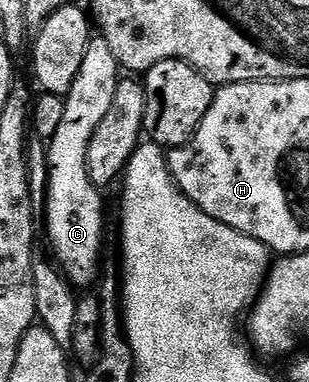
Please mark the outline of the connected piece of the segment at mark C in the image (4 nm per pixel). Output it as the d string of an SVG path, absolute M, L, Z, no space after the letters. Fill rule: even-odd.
M102 36L92 37L89 48L85 48L85 60L81 60L81 72L77 72L73 88L69 88L63 98L65 113L61 125L46 143L49 164L49 184L45 199L47 234L55 249L54 261L76 288L94 287L100 277L99 257L103 254L103 225L107 218L103 215L100 187L95 186L89 176L87 157L93 134L97 132L101 120L105 120L108 115L109 108L113 105L113 96L117 96L120 77L121 67L117 56L113 56L113 51L109 48L109 40Z

